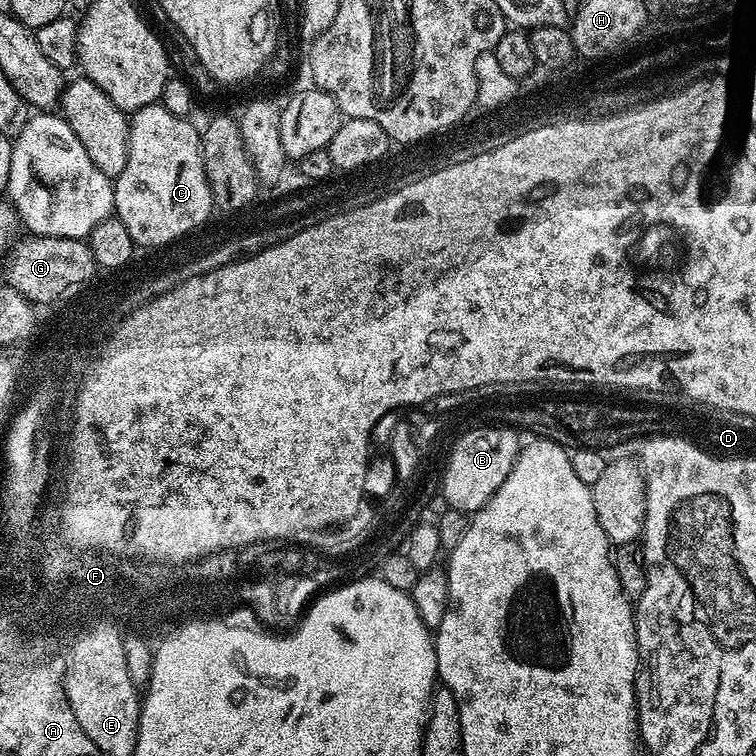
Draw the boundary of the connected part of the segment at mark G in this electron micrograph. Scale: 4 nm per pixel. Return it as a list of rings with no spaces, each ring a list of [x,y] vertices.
[[[29,235],[27,239],[21,239],[15,245],[16,256],[7,257],[6,275],[14,290],[35,297],[40,305],[56,304],[63,296],[71,297],[79,293],[97,275],[96,259],[91,247],[84,240],[33,235]]]

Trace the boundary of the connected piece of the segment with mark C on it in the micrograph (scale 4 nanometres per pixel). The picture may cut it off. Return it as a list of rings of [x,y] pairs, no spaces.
[[[154,103],[131,113],[128,126],[128,157],[126,170],[115,177],[114,215],[126,226],[133,245],[146,249],[150,244],[169,240],[169,237],[184,232],[196,221],[203,220],[208,206],[212,202],[212,191],[206,182],[206,170],[202,166],[200,132],[192,125],[191,119],[170,114],[161,104]]]

